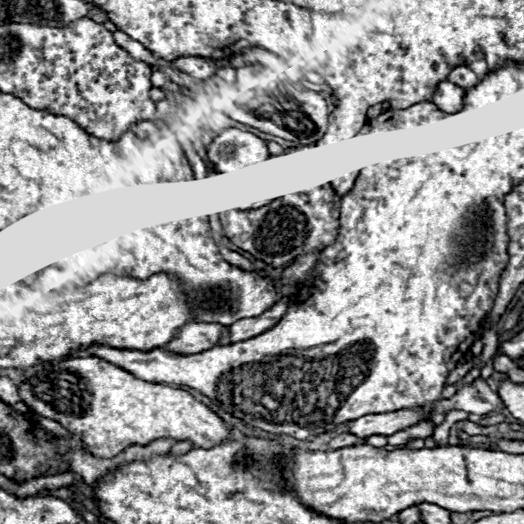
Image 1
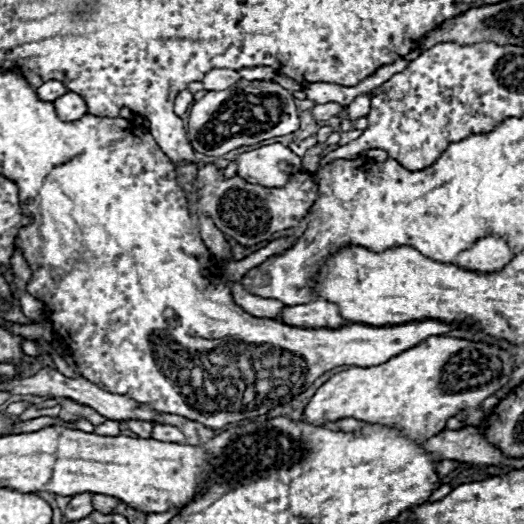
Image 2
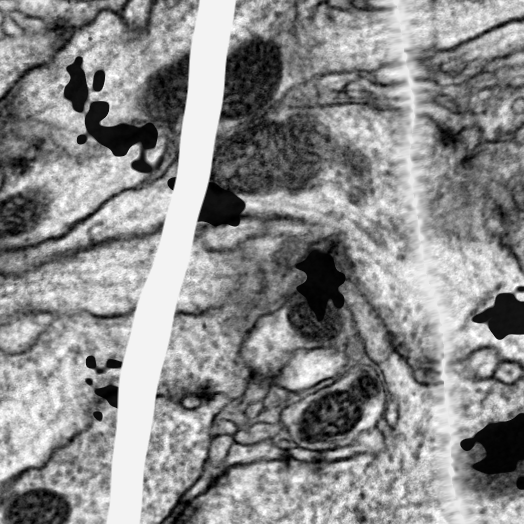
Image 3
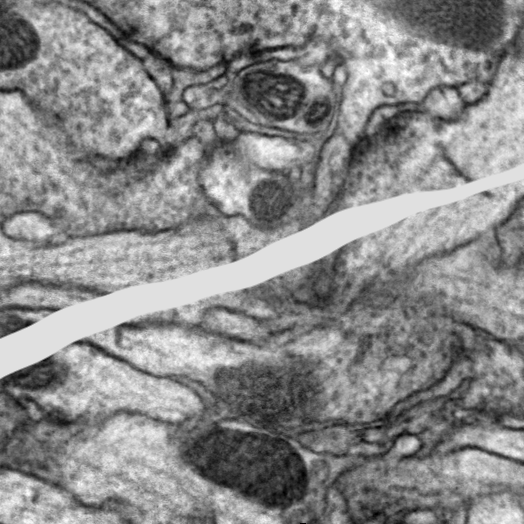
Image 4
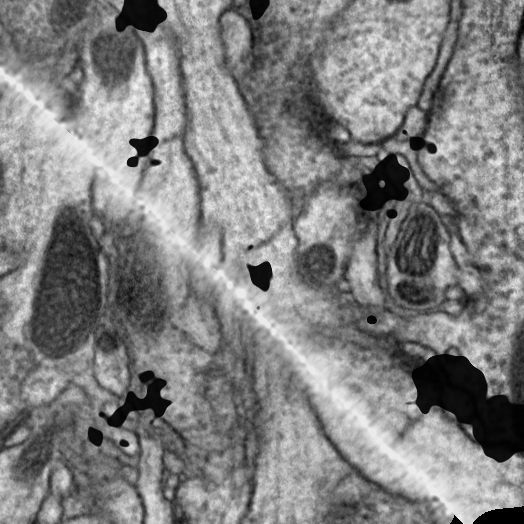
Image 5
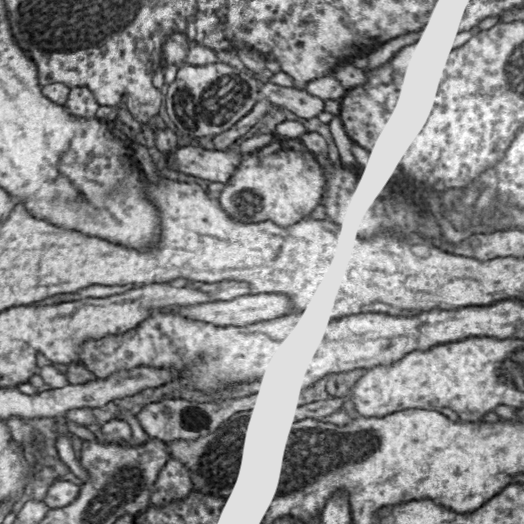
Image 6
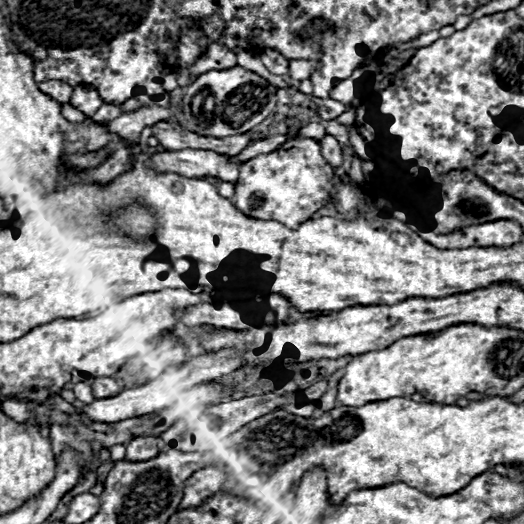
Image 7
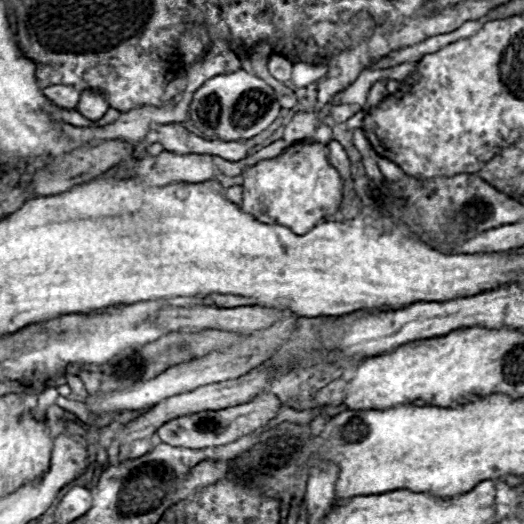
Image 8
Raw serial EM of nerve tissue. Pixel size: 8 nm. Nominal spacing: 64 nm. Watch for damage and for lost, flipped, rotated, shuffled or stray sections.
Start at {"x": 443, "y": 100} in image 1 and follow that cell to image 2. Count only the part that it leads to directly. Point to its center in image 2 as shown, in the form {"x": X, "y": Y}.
{"x": 69, "y": 108}

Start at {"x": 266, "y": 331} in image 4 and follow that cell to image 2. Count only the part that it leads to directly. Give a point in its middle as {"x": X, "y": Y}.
{"x": 323, "y": 314}

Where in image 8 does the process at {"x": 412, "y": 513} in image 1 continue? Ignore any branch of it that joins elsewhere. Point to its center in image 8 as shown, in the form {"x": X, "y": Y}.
{"x": 75, "y": 503}

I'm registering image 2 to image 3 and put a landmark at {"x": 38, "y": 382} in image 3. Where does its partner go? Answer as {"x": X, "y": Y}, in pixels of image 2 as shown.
{"x": 484, "y": 195}

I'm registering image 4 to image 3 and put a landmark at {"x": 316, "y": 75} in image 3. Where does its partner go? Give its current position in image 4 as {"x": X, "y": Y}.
{"x": 338, "y": 455}

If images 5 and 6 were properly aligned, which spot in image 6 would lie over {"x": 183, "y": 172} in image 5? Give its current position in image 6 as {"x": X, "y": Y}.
{"x": 382, "y": 326}

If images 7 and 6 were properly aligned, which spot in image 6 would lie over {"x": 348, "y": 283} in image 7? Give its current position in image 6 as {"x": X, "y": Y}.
{"x": 361, "y": 291}

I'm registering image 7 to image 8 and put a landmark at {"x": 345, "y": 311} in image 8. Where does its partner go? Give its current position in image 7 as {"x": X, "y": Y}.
{"x": 340, "y": 306}

